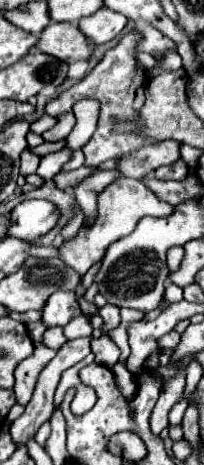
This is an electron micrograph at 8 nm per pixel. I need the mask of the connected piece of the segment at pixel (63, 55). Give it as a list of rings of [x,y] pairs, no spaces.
[[[50,23],[42,31],[42,37],[34,49],[54,55],[66,63],[92,57],[92,47],[86,35],[74,23]]]

